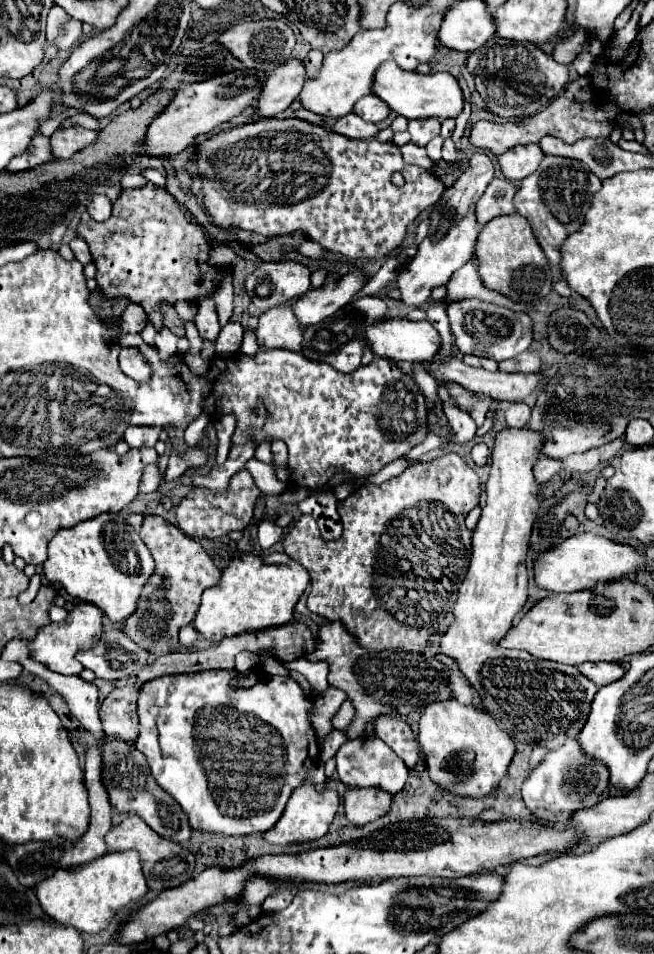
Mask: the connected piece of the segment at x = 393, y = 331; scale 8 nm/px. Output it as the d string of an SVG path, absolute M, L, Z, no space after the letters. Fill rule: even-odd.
M383 319L379 323L375 323L373 327L367 327L363 333L365 345L377 355L377 357L385 357L385 359L393 359L395 363L399 361L407 361L407 363L415 363L415 361L431 361L439 347L439 333L437 329L427 321L411 321L411 319Z

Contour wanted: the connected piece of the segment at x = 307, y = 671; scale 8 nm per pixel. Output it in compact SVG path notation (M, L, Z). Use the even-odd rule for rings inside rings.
M295 659L295 661L285 661L283 663L283 667L285 669L289 669L289 671L299 671L299 673L303 673L307 679L309 679L309 683L321 693L321 691L325 691L327 687L329 687L329 683L327 683L327 673L329 673L329 667L327 667L327 663L311 663L311 661L307 661L307 659Z

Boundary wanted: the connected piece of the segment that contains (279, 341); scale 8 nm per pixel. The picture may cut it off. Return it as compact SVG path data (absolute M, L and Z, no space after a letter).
M281 305L259 315L257 343L263 349L289 349L301 351L303 327L295 323L295 315L289 305Z

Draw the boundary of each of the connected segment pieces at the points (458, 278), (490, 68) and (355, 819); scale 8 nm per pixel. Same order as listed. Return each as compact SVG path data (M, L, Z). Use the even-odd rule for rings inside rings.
M467 261L447 283L447 299L463 299L463 297L477 297L477 299L489 299L497 305L515 309L515 311L525 311L527 305L523 303L511 303L509 299L503 299L503 295L495 295L493 291L487 291L483 287L483 281L479 279L475 271L475 263Z
M491 37L483 47L475 49L467 59L467 71L475 77L475 87L485 109L501 119L525 119L545 109L569 83L567 65L555 63L533 43L519 43Z
M363 789L363 791L347 791L345 793L345 817L353 827L363 827L391 809L391 795L383 795L383 791Z

